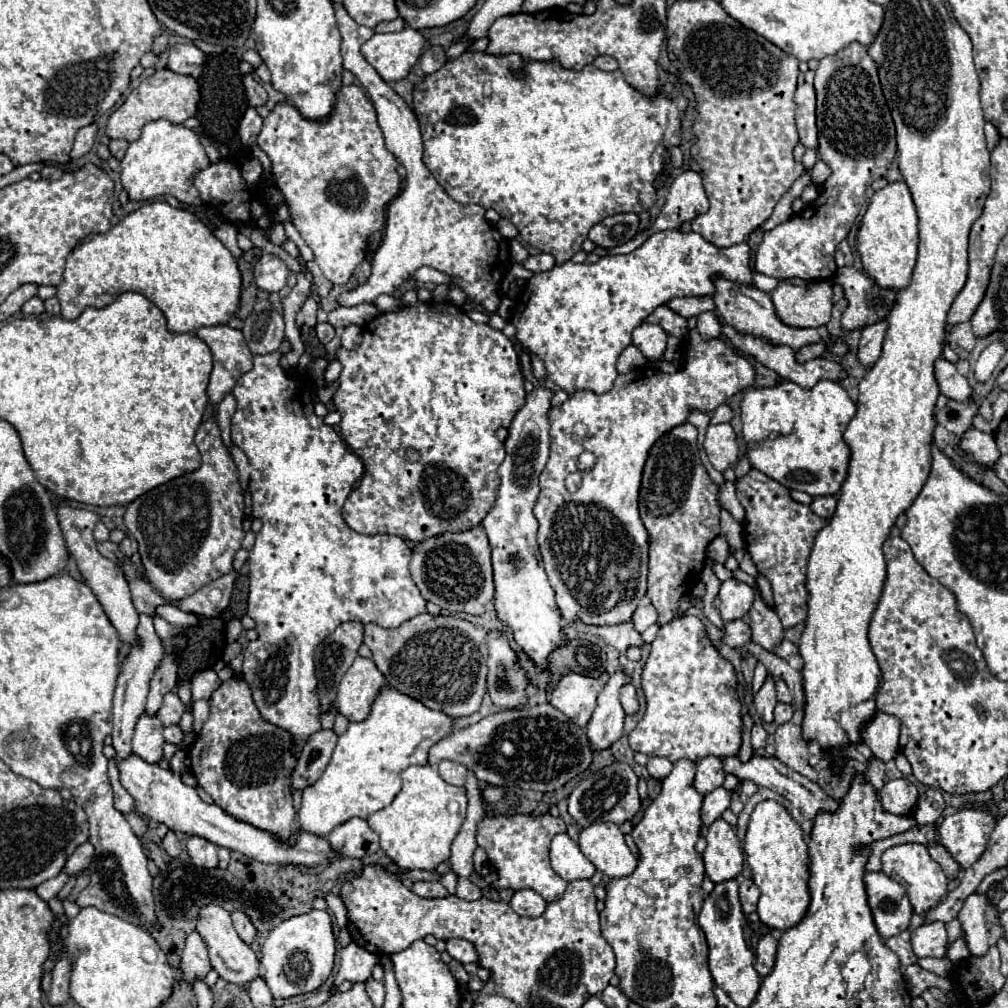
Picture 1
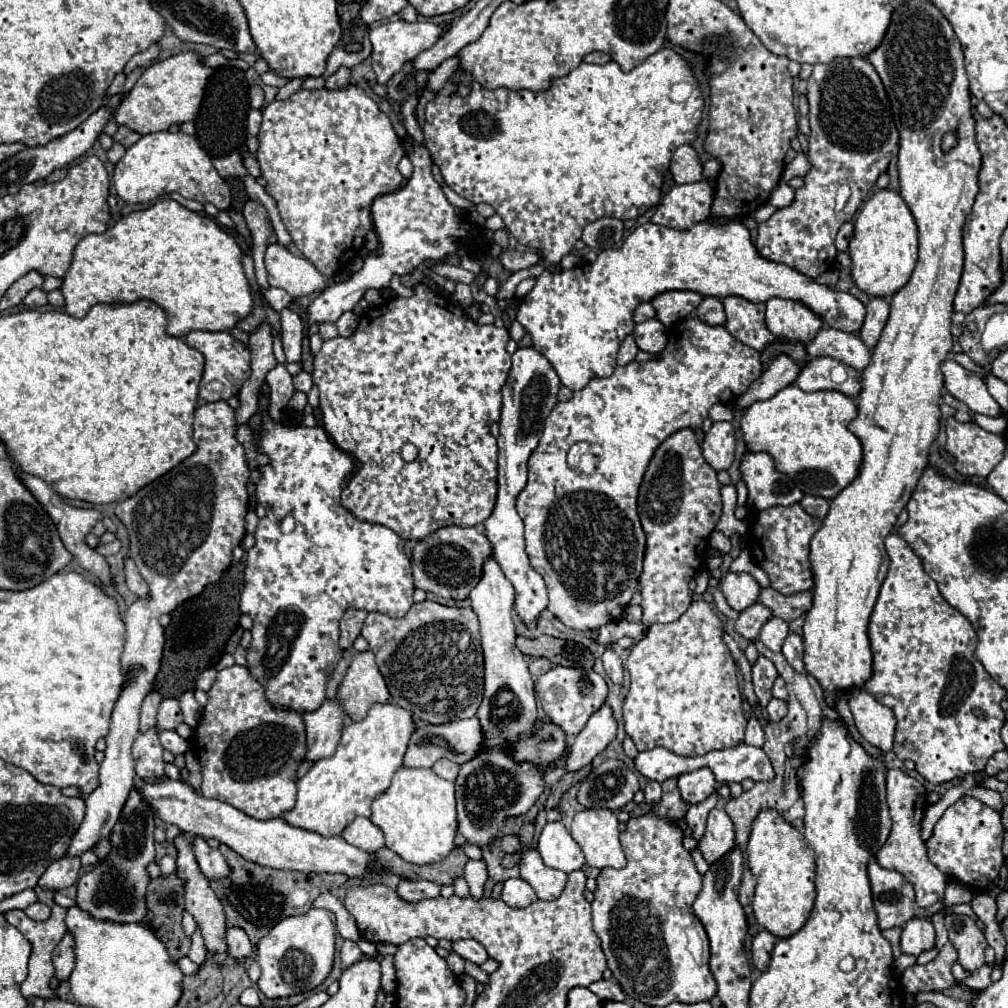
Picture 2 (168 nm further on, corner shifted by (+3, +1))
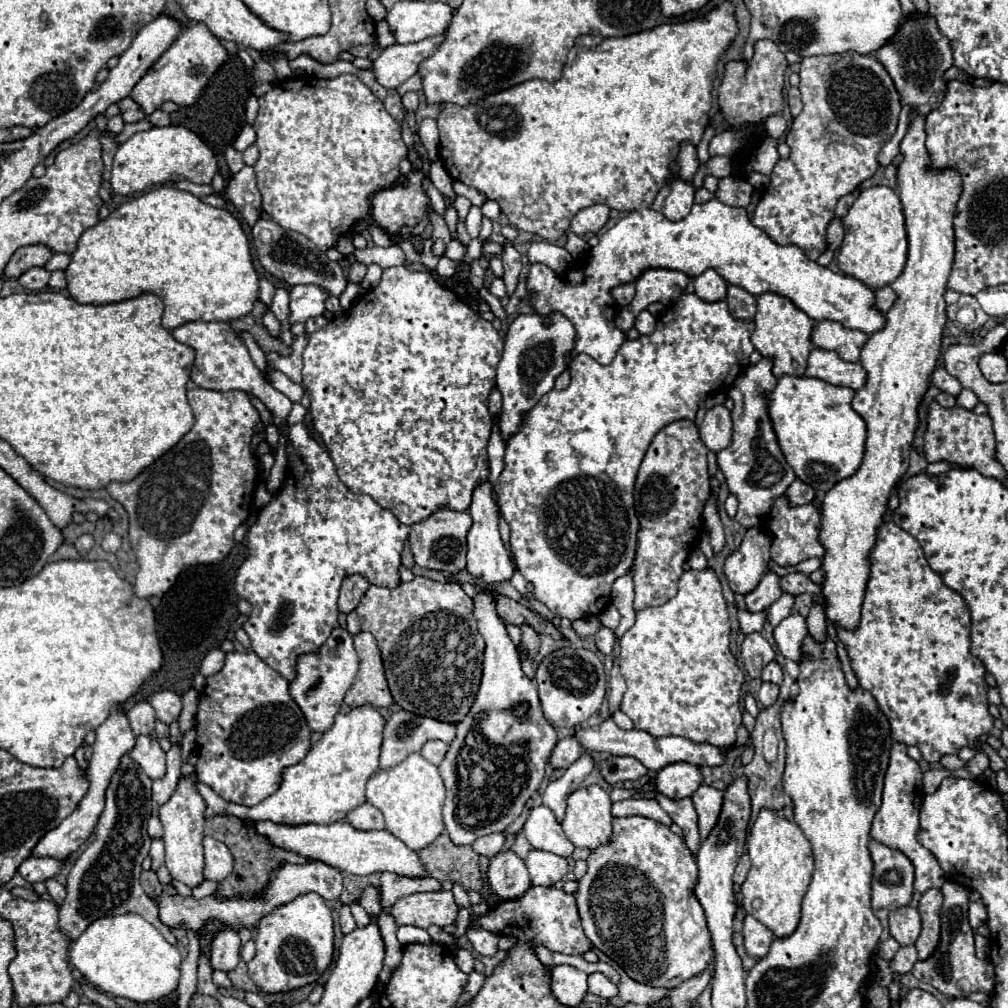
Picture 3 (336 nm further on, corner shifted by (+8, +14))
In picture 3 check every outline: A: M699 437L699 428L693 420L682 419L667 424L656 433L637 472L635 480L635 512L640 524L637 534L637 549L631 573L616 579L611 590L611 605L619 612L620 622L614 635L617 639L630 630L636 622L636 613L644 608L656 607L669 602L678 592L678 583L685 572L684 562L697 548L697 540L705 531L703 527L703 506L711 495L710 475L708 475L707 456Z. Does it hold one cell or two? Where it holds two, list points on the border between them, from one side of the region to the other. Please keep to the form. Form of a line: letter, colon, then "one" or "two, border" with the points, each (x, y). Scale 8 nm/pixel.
A: two, border (631, 573), (634, 586), (632, 607), (636, 612)

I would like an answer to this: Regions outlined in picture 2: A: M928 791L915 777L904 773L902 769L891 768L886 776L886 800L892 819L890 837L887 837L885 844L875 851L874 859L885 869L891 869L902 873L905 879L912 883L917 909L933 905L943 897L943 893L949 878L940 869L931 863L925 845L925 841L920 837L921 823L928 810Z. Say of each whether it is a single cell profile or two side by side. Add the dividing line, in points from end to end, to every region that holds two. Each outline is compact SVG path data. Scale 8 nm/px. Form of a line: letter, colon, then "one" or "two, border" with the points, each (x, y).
A: one

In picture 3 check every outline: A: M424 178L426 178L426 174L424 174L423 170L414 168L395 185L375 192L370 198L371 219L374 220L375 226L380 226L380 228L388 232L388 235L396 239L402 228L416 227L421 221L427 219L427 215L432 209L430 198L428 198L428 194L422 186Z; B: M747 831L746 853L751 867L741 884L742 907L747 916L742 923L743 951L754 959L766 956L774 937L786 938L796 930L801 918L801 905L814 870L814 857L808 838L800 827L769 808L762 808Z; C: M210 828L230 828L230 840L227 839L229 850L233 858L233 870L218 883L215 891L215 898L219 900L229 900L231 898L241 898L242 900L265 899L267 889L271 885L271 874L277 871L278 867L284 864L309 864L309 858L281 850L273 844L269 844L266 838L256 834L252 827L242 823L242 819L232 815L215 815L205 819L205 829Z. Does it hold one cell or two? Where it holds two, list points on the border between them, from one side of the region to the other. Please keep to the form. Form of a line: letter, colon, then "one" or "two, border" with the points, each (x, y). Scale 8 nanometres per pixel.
A: one
B: two, border (747, 914), (753, 915), (775, 936)
C: one

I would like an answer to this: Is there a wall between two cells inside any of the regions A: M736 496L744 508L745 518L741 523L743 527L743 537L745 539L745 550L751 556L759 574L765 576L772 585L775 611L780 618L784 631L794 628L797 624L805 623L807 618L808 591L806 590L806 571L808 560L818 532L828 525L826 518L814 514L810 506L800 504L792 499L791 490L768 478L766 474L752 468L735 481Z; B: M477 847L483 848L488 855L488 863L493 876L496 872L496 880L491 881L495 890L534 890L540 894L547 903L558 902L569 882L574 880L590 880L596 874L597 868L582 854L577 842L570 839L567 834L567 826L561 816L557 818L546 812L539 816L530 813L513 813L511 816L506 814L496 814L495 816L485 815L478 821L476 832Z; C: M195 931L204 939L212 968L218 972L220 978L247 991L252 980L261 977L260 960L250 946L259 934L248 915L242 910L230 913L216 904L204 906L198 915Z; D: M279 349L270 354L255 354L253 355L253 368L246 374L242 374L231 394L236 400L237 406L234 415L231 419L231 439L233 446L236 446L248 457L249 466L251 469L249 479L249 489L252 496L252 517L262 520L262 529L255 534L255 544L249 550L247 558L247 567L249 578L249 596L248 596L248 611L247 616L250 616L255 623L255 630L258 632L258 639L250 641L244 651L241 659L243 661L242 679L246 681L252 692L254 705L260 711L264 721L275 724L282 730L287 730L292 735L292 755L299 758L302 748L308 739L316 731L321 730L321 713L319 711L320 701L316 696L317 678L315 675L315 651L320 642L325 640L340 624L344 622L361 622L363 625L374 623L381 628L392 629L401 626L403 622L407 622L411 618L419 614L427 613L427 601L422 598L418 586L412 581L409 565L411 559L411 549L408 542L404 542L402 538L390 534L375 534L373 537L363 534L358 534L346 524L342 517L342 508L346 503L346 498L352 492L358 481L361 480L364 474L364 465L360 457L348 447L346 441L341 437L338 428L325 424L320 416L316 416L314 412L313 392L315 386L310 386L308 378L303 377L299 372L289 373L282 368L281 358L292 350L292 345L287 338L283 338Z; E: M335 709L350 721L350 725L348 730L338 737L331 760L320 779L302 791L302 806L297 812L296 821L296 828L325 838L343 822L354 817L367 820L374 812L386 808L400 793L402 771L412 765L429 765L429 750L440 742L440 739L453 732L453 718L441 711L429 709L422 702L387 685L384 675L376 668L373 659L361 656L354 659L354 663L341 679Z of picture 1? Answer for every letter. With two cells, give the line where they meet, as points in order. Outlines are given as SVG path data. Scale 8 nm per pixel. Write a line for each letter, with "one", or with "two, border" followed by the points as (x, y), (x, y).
A: one
B: two, border (566, 833), (558, 833), (551, 840), (548, 846), (548, 857), (551, 867), (568, 882)
C: two, border (231, 913), (230, 919), (235, 931), (249, 945)
D: one
E: two, border (386, 685), (375, 695), (365, 718), (361, 721), (352, 721), (350, 723)

